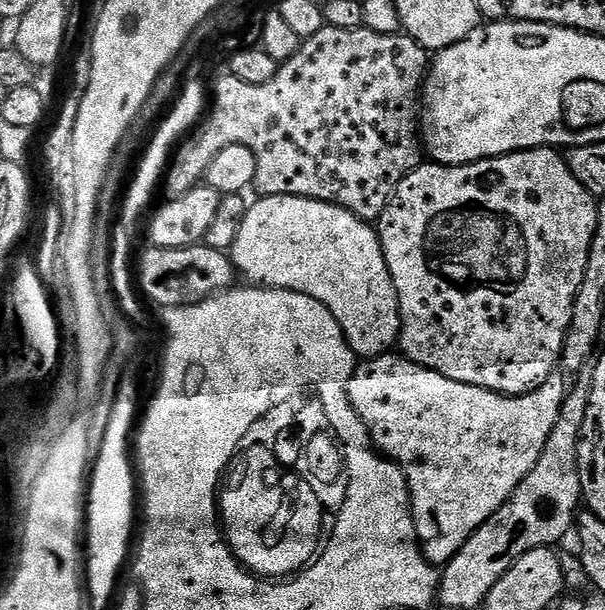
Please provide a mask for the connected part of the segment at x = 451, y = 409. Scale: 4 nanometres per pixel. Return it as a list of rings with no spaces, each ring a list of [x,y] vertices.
[[[395,352],[360,361],[347,385],[347,398],[357,416],[371,433],[371,441],[386,457],[403,467],[407,487],[411,490],[411,512],[415,516],[415,534],[423,555],[432,564],[451,561],[469,536],[511,499],[511,494],[537,464],[563,401],[569,393],[568,383],[553,376],[541,388],[528,394],[498,394],[485,388],[449,380]]]

